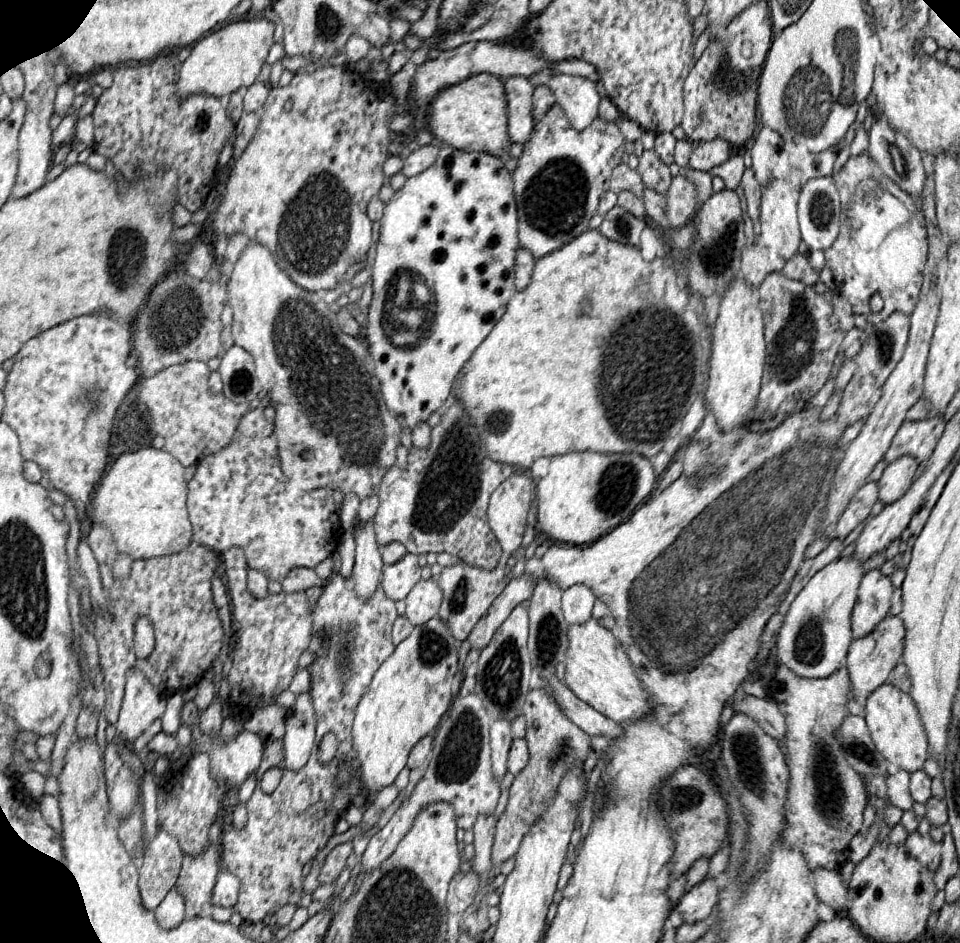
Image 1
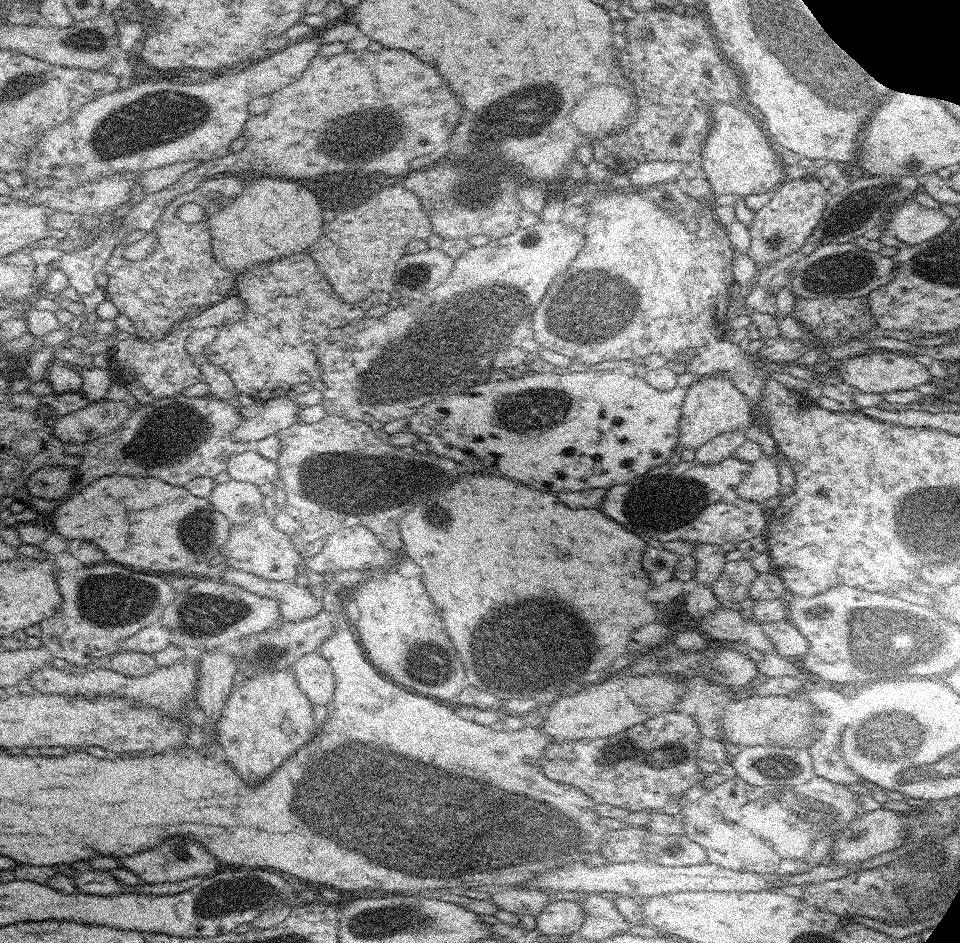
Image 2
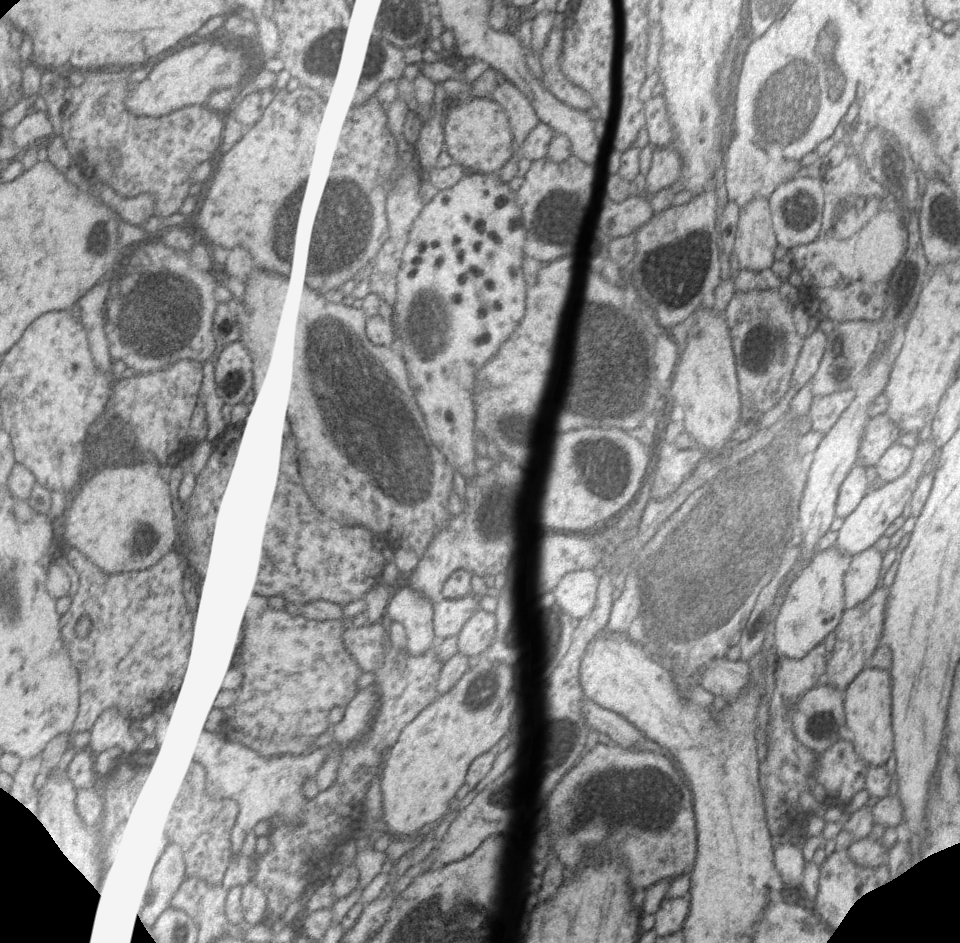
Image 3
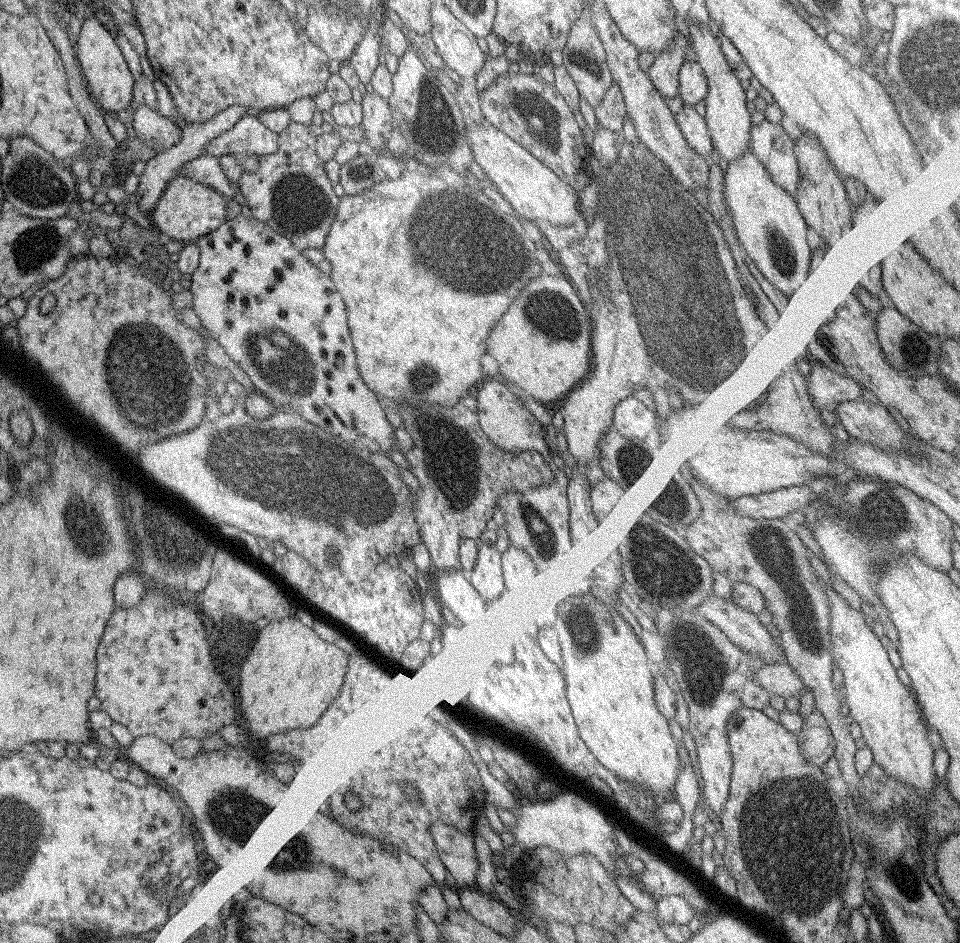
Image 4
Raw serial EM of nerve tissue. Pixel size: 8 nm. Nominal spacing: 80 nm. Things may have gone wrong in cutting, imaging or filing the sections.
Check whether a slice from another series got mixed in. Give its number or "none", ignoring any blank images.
none

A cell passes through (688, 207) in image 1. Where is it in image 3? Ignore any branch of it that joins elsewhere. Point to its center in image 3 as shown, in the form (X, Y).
(627, 217)

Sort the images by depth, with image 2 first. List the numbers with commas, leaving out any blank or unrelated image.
2, 1, 4, 3

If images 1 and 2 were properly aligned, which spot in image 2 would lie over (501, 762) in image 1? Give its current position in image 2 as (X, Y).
(118, 650)

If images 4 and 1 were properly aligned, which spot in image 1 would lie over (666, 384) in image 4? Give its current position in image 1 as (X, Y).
(619, 614)

